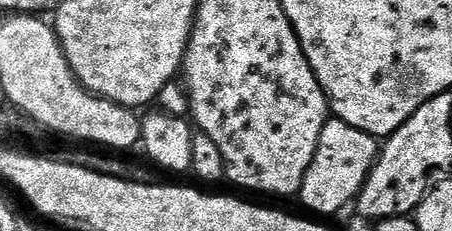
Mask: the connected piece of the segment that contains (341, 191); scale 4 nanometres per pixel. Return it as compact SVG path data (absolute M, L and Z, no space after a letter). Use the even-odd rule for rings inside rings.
M331 117L324 125L324 133L320 133L320 141L316 145L316 157L312 157L312 165L302 178L300 200L310 211L318 215L334 215L341 207L355 202L360 189L378 160L380 143L375 136L364 133L344 120Z

